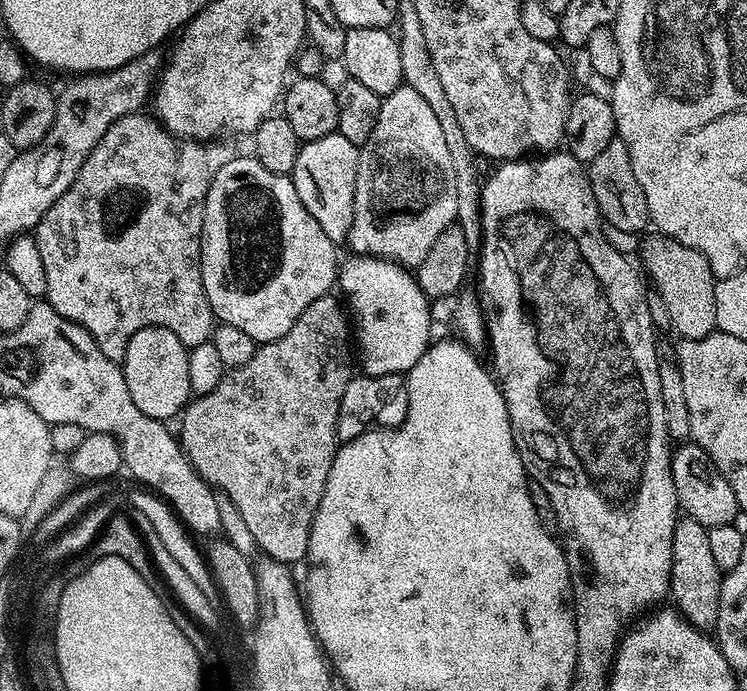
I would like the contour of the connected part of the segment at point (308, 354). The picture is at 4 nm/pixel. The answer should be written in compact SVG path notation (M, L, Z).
M329 294L310 302L310 306L306 306L306 310L298 318L298 322L294 322L294 326L290 326L290 330L286 330L286 334L282 334L282 338L271 340L268 344L260 344L248 362L237 368L227 369L212 392L189 399L178 420L180 422L180 432L178 431L180 446L188 455L188 460L194 466L196 473L200 475L200 479L206 481L209 488L219 493L225 501L228 499L236 507L236 512L240 515L245 530L252 535L253 542L264 551L261 553L267 559L277 560L289 566L295 565L295 560L303 561L307 557L314 514L318 510L318 502L322 500L322 490L326 488L326 478L330 478L330 466L336 457L338 406L342 402L342 394L346 391L346 386L352 381L354 375L354 360L352 356L348 357L350 320L346 315L345 305L340 300L339 304L334 297L335 295Z

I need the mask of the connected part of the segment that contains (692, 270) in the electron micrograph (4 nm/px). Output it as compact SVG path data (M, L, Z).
M653 231L651 235L645 235L640 240L638 260L642 265L643 275L650 284L652 279L652 284L664 303L664 312L668 315L669 322L681 332L679 335L685 340L706 338L706 334L717 331L714 302L717 277L710 270L710 262L706 262L706 258L702 258L698 250L690 250L690 246L682 246L682 242L674 238L657 231Z

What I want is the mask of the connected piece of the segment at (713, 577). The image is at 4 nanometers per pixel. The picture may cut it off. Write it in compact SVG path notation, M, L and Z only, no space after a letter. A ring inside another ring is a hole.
M684 516L677 519L672 535L672 573L670 574L670 600L677 612L681 612L688 624L694 625L699 632L711 633L718 622L718 606L720 605L720 582L722 573L718 562L714 562L710 551L708 529L703 528L694 518Z

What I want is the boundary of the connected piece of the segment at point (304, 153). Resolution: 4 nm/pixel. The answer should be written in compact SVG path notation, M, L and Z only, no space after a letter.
M335 131L322 138L303 141L298 162L294 162L294 170L290 174L294 190L298 190L298 198L302 198L302 206L314 214L326 238L333 242L347 241L354 222L354 178L358 178L359 157L357 144Z

